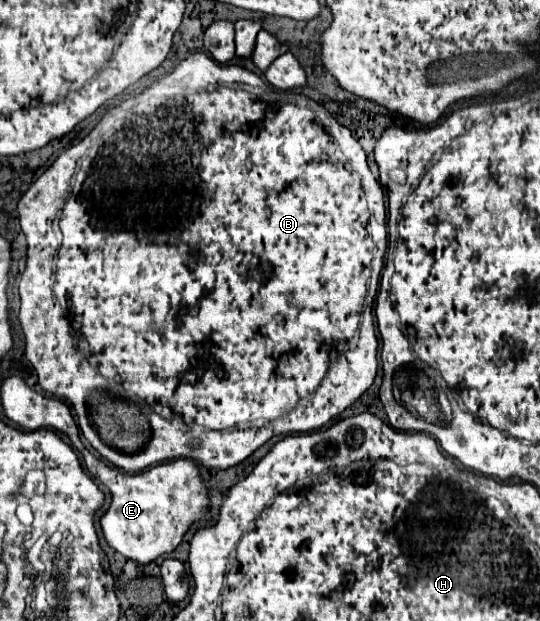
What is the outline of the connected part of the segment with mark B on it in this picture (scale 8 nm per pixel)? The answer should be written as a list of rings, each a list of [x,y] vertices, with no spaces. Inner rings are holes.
[[[204,52],[190,54],[186,60],[182,60],[176,66],[176,70],[170,76],[164,76],[164,80],[160,80],[154,86],[146,88],[136,98],[126,100],[124,104],[108,110],[104,120],[82,142],[78,142],[76,146],[70,146],[68,150],[64,150],[52,162],[52,166],[24,192],[24,196],[18,202],[18,218],[20,218],[22,232],[26,234],[28,245],[26,268],[22,273],[22,278],[20,278],[20,300],[22,300],[22,304],[20,304],[20,314],[18,314],[22,330],[24,330],[24,338],[26,338],[26,358],[32,362],[32,366],[38,372],[38,384],[46,392],[50,392],[52,396],[56,396],[60,400],[66,400],[74,408],[74,412],[78,416],[78,426],[80,426],[84,438],[94,446],[94,450],[104,460],[108,460],[110,464],[114,464],[116,468],[122,468],[126,472],[140,472],[144,468],[148,468],[148,466],[160,464],[162,460],[166,462],[166,460],[174,460],[174,458],[196,460],[198,464],[202,464],[208,470],[232,468],[232,466],[240,464],[242,460],[246,460],[254,450],[258,450],[272,436],[320,430],[334,416],[338,416],[352,402],[356,402],[374,382],[374,376],[376,376],[376,370],[378,370],[378,338],[374,334],[373,308],[379,279],[384,268],[384,256],[388,240],[384,190],[378,180],[372,176],[372,172],[370,172],[370,168],[366,164],[366,154],[364,154],[362,146],[358,144],[358,140],[352,136],[352,132],[348,128],[340,125],[337,119],[323,106],[314,102],[314,100],[310,100],[310,98],[306,98],[306,96],[302,96],[302,94],[280,94],[280,102],[278,102],[278,92],[276,90],[272,90],[272,88],[264,88],[264,92],[256,90],[256,88],[262,88],[262,86],[264,86],[264,82],[254,72],[250,72],[250,70],[246,70],[242,66],[236,66],[236,64],[222,66],[220,62],[214,62]],[[70,178],[74,178],[74,184],[70,188],[70,198],[66,198],[68,186],[70,186]]]

